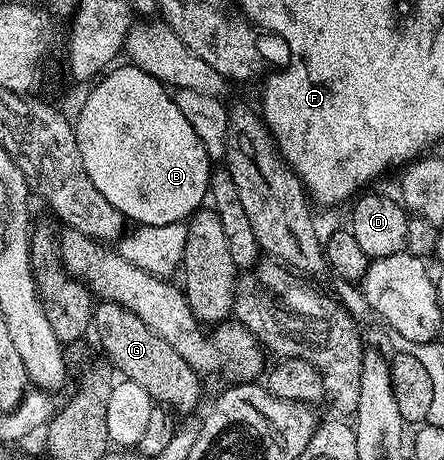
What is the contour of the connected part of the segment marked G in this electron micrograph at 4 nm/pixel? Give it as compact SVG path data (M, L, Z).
M99 301L94 307L92 334L98 337L100 350L102 345L103 352L110 357L109 365L114 365L125 381L140 384L155 403L170 407L178 416L190 414L197 408L203 382L198 371L191 368L172 344L156 336L136 312L126 310L116 302Z

